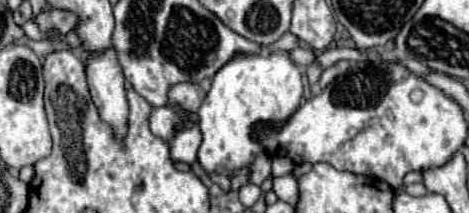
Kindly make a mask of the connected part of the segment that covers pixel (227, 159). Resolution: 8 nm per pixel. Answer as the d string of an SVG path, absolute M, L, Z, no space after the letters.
M283 53L269 55L243 55L231 57L213 77L211 89L199 107L199 129L203 143L199 147L199 163L207 173L223 171L231 177L231 185L237 191L249 183L249 163L255 153L263 153L263 147L251 139L255 123L283 123L303 97L303 83L299 65Z

